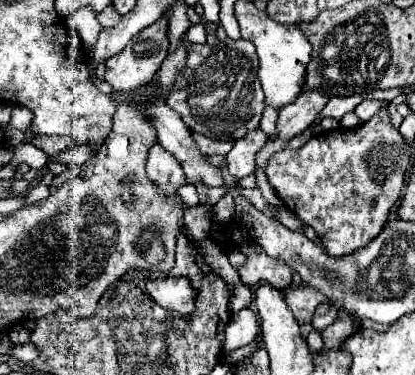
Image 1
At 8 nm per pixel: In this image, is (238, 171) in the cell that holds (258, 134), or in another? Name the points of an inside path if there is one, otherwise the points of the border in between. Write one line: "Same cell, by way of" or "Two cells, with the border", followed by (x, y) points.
Same cell, by way of (253, 147)

